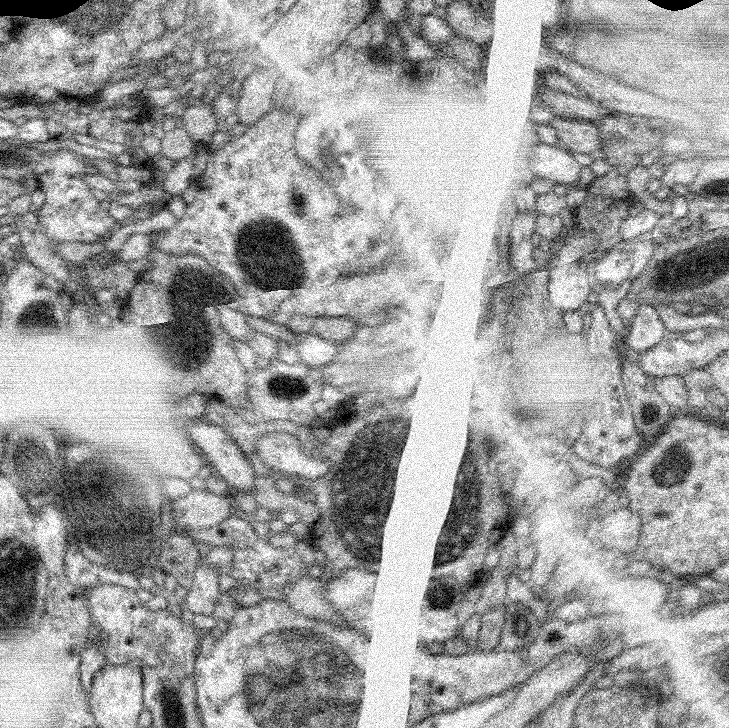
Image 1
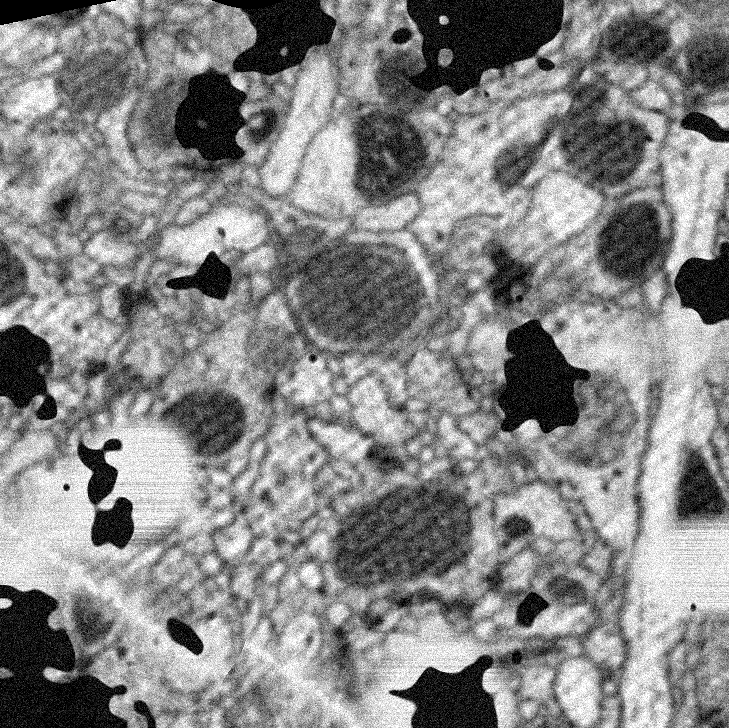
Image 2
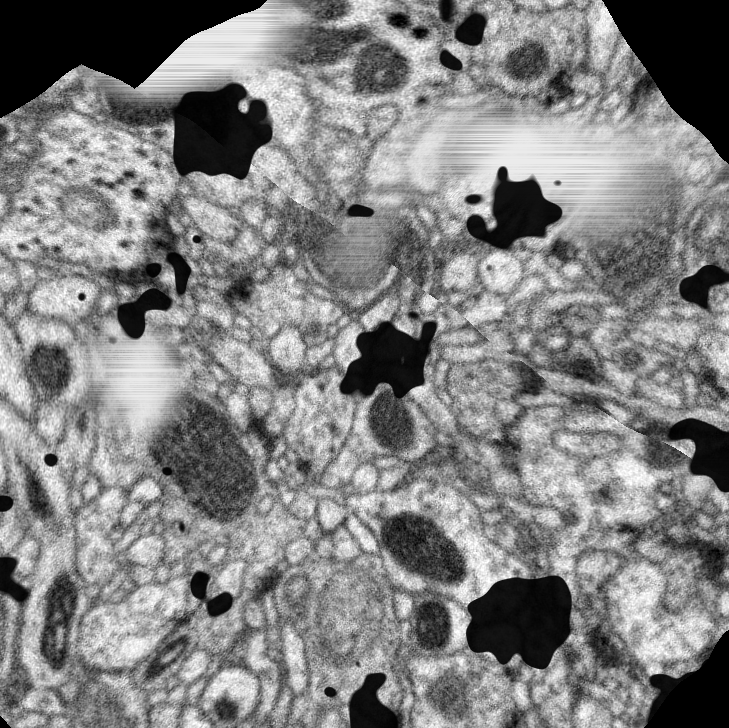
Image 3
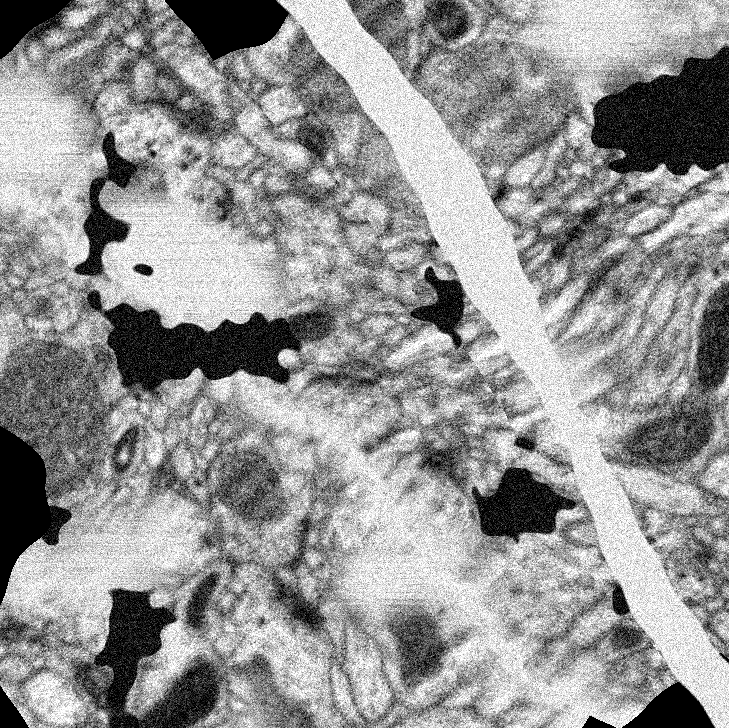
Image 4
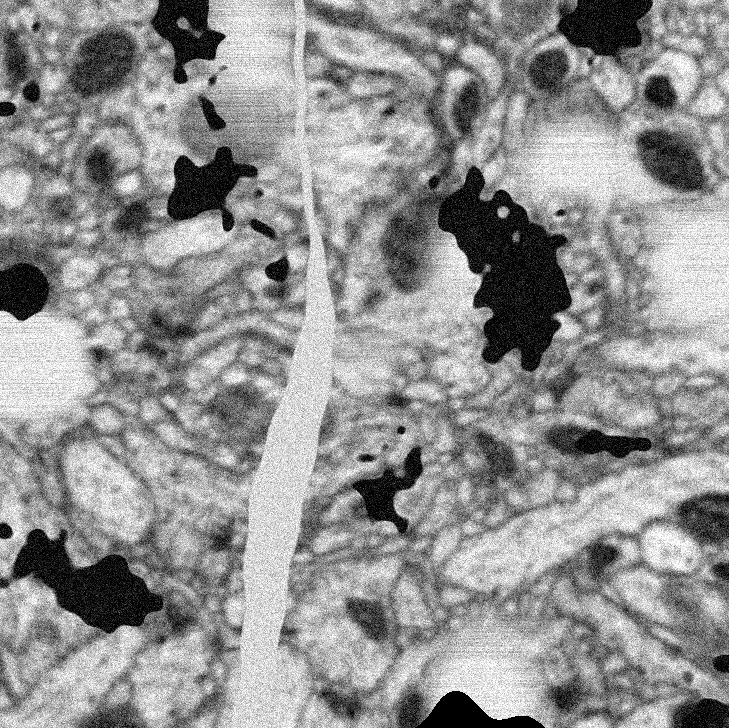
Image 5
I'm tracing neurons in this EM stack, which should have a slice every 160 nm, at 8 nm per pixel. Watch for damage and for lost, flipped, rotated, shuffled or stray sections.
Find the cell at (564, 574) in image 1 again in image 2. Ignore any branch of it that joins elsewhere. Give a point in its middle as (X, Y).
(537, 684)

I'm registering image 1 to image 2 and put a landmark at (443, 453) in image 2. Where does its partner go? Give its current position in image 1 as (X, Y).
(302, 536)

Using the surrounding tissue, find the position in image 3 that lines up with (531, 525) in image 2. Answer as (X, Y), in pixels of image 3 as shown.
(92, 322)

